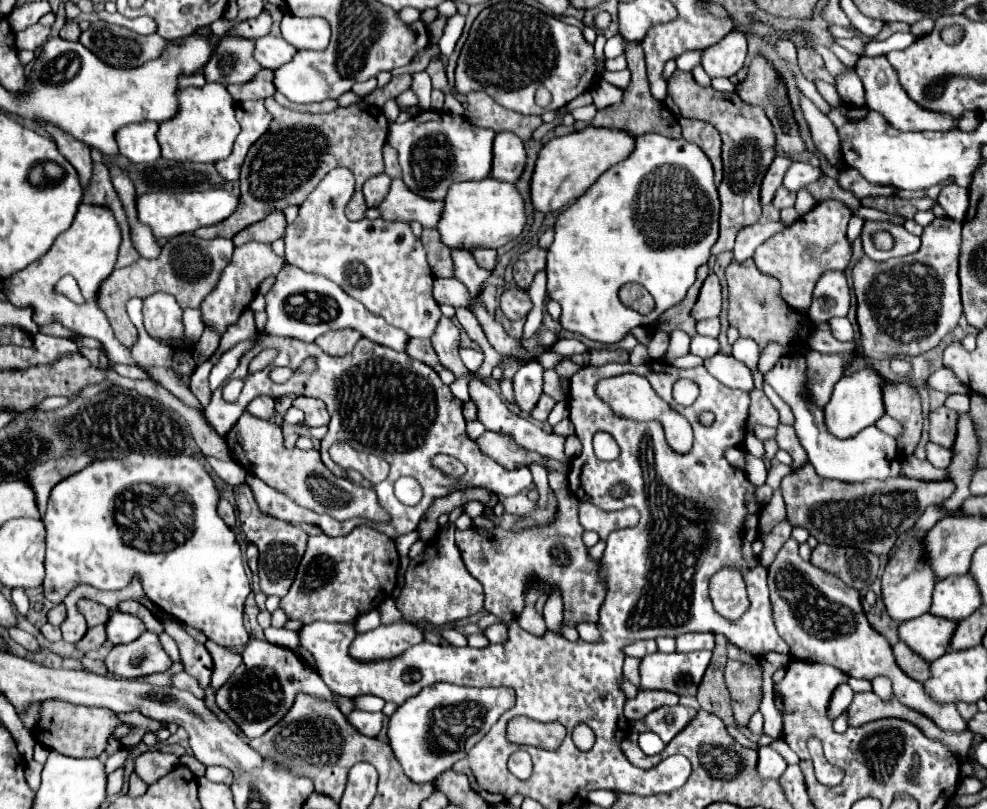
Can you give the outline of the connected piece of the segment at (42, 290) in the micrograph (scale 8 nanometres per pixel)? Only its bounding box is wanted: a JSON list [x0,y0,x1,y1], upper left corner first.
[2,204,134,372]

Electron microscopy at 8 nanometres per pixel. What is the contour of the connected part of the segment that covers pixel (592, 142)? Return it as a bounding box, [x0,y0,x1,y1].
[530,126,634,214]

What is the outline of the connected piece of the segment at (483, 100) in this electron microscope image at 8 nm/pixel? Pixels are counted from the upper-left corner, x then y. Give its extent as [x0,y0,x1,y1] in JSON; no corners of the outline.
[464,92,542,140]

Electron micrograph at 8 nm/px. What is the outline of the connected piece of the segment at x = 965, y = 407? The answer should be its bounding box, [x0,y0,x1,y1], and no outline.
[944,394,970,414]

